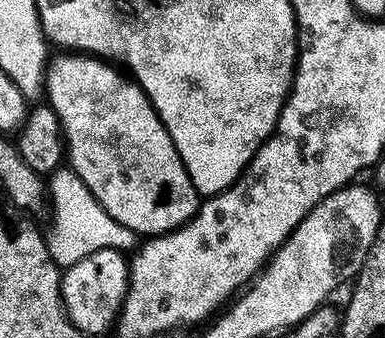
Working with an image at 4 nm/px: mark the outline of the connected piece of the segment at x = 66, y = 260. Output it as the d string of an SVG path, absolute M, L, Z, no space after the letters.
M58 168L54 170L48 179L47 190L51 195L51 206L53 202L53 231L48 231L47 241L51 256L58 266L66 268L79 260L83 260L83 256L91 256L91 252L99 252L99 248L111 248L112 250L129 252L138 245L138 235L134 234L132 230L128 230L123 224L119 224L119 220L112 218L103 209L99 204L99 200L95 200L91 188L87 188L87 184L83 184L83 180L79 180L79 176L72 168Z

